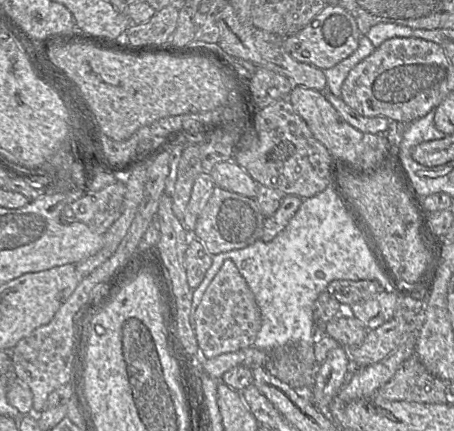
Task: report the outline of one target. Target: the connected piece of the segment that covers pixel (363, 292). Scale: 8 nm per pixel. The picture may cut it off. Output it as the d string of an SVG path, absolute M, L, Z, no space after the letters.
M334 280L326 288L341 305L351 306L359 302L368 301L385 289L375 280Z

